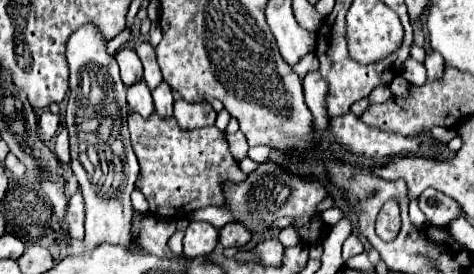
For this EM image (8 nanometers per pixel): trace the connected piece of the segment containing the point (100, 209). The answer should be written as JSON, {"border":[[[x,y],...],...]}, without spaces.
{"border":[[[94,25],[80,27],[68,41],[68,65],[70,65],[70,97],[66,109],[66,129],[70,135],[70,167],[80,183],[86,203],[86,237],[84,247],[94,249],[100,243],[130,245],[130,219],[132,203],[130,193],[138,177],[138,159],[130,145],[130,133],[126,127],[126,87],[120,79],[116,59],[106,53],[106,41],[100,37]]]}

